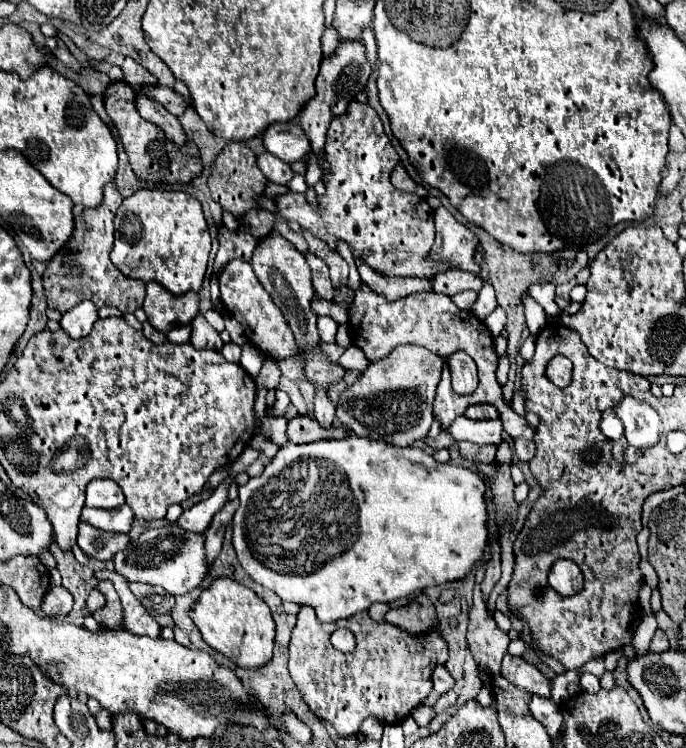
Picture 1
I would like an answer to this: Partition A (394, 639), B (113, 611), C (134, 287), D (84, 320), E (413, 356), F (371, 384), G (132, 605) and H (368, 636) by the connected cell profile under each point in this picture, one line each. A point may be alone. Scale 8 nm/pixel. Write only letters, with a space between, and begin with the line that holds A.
A H
B
C
D
E F
G

